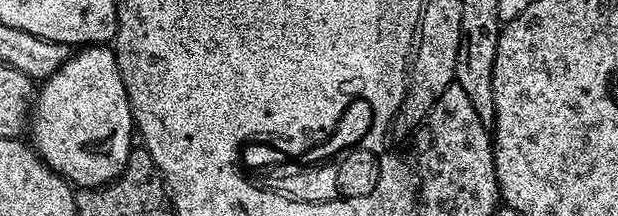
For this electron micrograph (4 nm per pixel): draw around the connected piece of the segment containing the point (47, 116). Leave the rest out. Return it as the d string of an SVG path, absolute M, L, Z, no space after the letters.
M80 46L57 73L42 80L29 116L29 135L30 131L35 154L76 188L102 187L118 179L133 150L133 120L110 46Z

